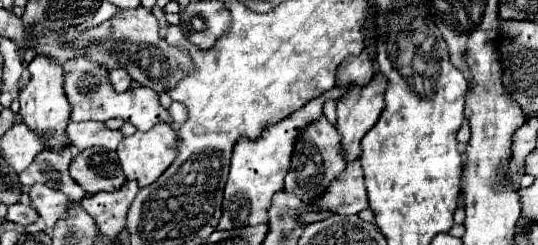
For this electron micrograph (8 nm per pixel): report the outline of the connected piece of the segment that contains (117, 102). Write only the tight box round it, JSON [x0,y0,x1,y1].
[64,57,174,131]

